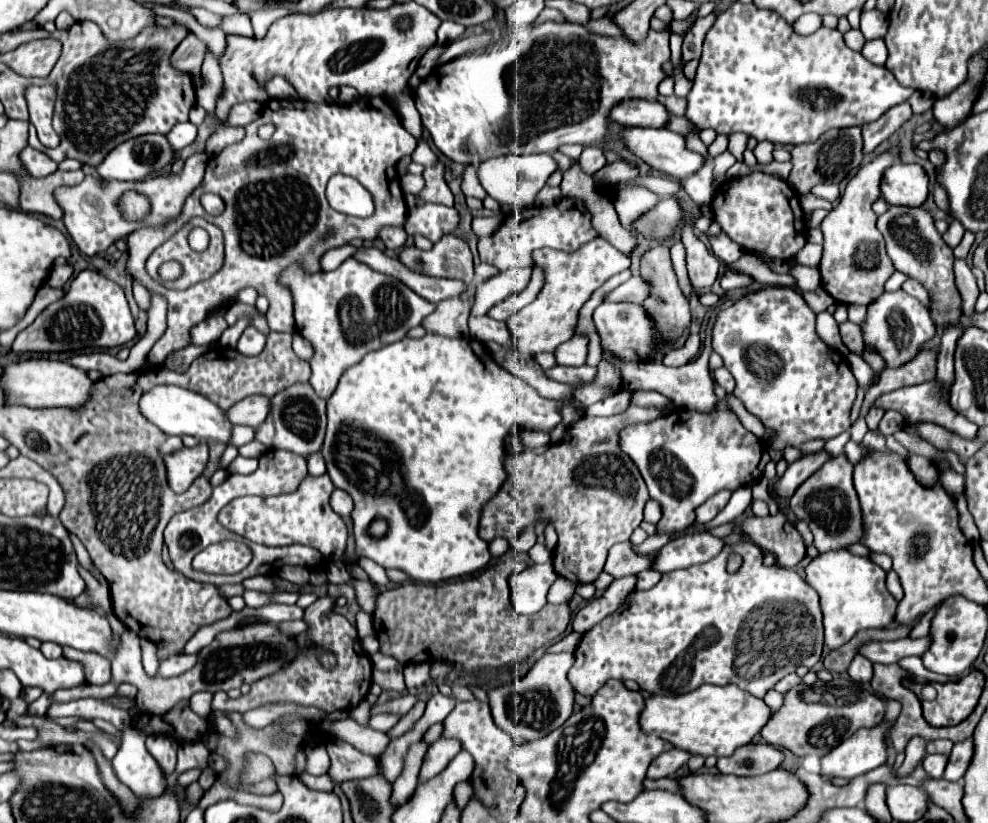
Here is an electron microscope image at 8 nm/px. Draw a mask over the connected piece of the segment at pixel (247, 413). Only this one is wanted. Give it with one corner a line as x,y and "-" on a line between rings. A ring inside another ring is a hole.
248,396
240,400
240,404
228,408
224,416
228,416
228,420
232,420
234,426
244,424
250,428
258,428
268,416
268,404
270,400
266,396

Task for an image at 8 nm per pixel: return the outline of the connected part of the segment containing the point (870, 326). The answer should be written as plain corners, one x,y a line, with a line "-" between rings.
904,290
886,292
880,296
880,300
874,300
868,306
868,314
860,324
860,330
864,344
882,356
886,368
900,368
908,364
912,358
916,358
916,354
920,354
922,346
936,336
936,326
928,308
920,304
920,300
908,296

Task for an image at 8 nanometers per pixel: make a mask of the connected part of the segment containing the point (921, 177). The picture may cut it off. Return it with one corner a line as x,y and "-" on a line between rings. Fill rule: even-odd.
894,164
882,178
882,196
892,206
922,206
928,192
928,176
918,164

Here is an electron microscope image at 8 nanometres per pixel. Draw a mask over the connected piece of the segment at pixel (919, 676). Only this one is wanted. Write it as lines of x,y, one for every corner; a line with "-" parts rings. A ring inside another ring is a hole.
917,656
903,658
898,662
898,664
905,670
908,670
908,672
912,673
917,680
922,682
946,683
959,680
959,677
947,677
926,670
922,664
921,658

